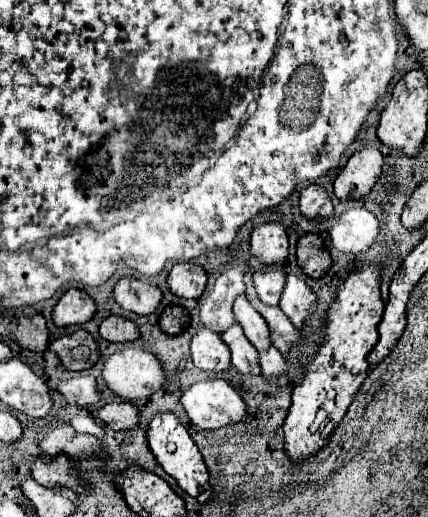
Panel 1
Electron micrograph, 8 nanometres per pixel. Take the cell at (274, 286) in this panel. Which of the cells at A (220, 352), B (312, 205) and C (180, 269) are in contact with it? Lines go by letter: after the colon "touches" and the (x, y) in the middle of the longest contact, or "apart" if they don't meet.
A: apart
B: apart
C: apart

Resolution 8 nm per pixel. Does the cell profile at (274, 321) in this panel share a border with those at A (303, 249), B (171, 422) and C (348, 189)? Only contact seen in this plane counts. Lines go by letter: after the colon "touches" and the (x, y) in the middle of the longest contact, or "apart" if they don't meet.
A: apart
B: apart
C: apart

